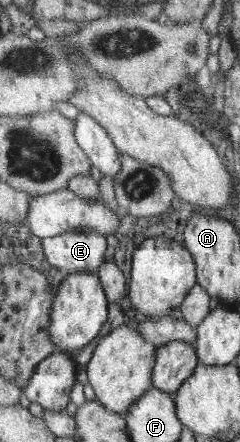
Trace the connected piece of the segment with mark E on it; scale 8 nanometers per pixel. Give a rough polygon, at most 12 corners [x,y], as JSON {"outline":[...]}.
{"outline":[[90,227],[45,238],[50,264],[98,272],[106,235]]}

